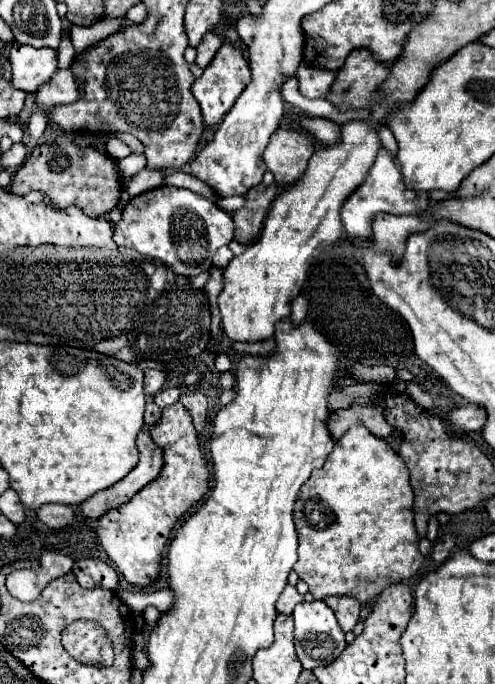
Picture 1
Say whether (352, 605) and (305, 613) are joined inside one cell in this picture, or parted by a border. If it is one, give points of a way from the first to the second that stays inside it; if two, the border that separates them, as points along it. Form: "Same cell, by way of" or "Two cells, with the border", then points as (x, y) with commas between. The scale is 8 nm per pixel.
Two cells, with the border (324, 601), (332, 609), (332, 612), (336, 615), (336, 620), (338, 621), (340, 628), (345, 633)

